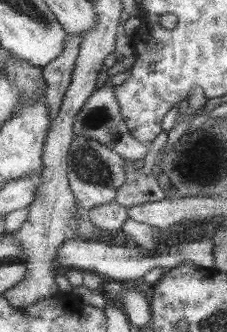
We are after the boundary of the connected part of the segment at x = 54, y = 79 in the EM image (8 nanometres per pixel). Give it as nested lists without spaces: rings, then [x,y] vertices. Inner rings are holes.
[[[68,36],[61,55],[41,68],[45,79],[45,93],[42,99],[49,106],[49,116],[56,117],[58,108],[71,81],[71,71],[81,44],[80,36]]]

